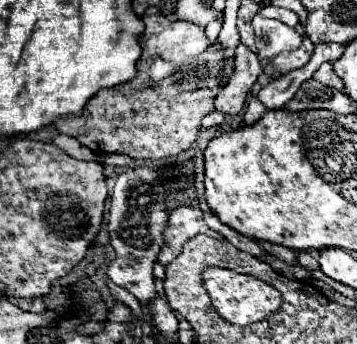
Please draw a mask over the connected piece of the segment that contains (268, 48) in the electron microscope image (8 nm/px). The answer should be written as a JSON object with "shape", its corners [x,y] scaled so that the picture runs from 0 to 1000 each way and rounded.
{"shape":[[[714,47],[709,81],[714,81],[714,116],[720,116],[714,122],[720,128],[720,163],[731,174],[759,174],[782,151],[826,145],[849,122],[849,105],[832,99],[826,81],[782,64],[782,58]]]}

